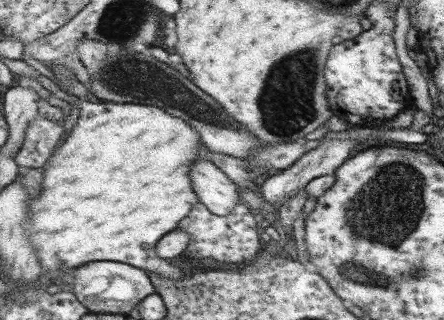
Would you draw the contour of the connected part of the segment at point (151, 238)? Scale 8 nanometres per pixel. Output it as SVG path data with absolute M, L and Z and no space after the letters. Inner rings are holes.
M84 100L81 111L81 117L64 144L41 169L46 169L44 191L40 197L32 199L30 207L32 219L28 227L32 241L40 251L43 269L52 273L56 267L72 269L92 261L120 261L162 273L170 279L184 279L187 276L180 267L156 257L156 245L164 235L172 233L182 219L191 217L190 211L196 207L194 203L202 201L198 193L192 191L194 184L190 179L190 165L194 161L201 161L200 133L184 119L174 117L154 105Z

